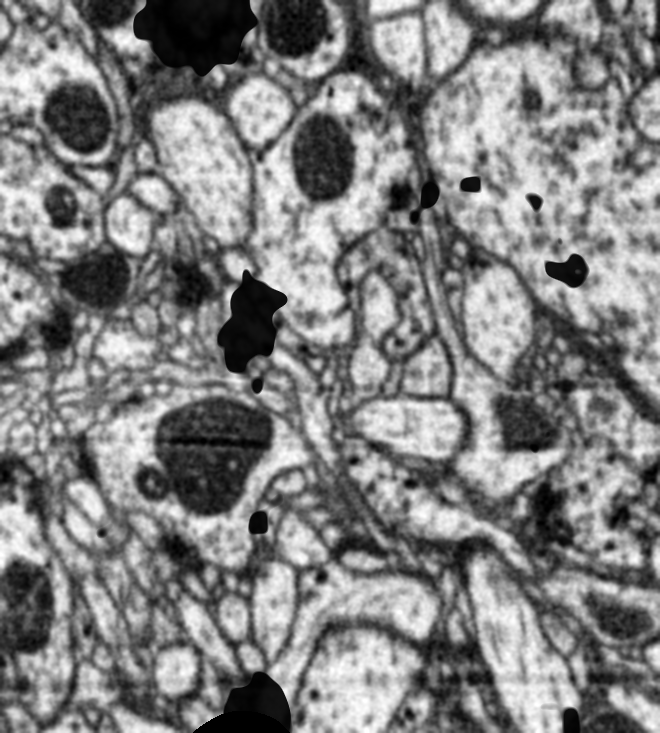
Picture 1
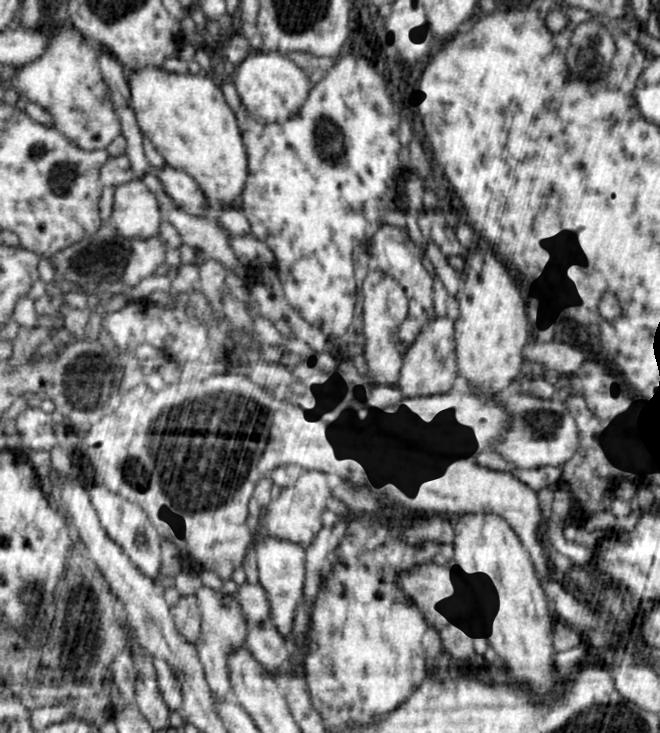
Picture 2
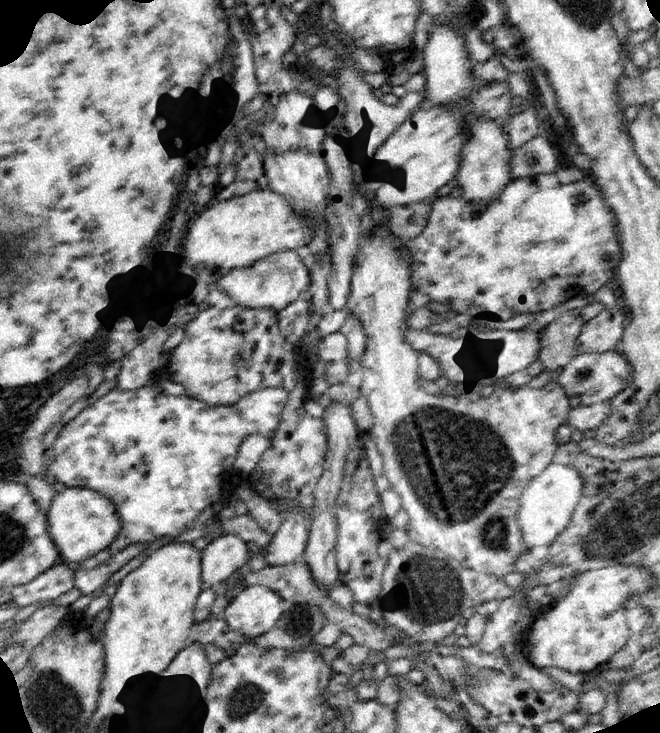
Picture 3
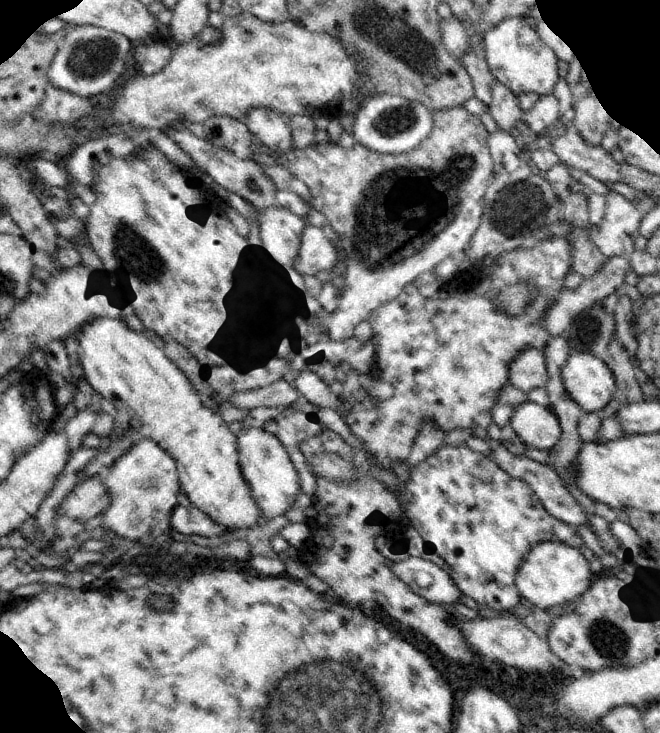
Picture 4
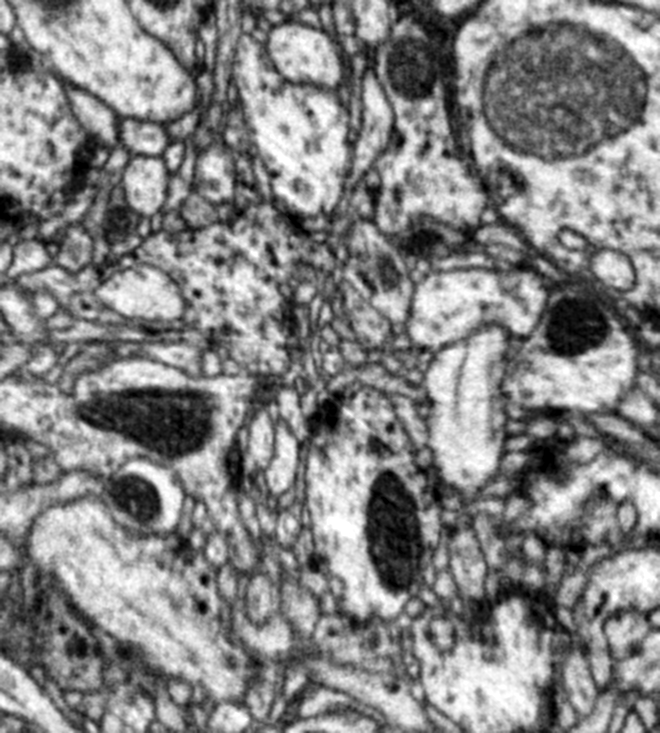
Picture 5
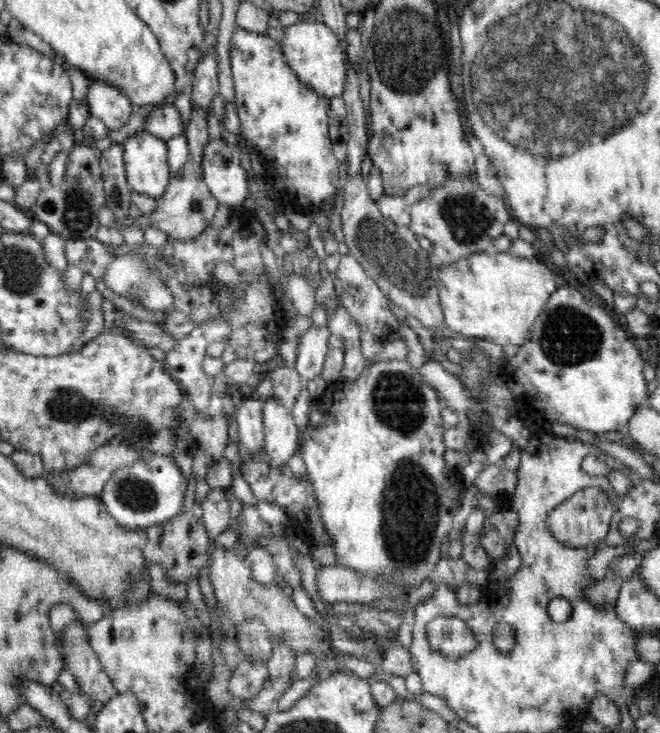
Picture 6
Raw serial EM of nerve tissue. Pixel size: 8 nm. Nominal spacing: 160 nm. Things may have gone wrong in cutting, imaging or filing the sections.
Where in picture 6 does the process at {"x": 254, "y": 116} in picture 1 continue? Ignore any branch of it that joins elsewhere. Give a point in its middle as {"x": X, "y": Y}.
{"x": 312, "y": 50}

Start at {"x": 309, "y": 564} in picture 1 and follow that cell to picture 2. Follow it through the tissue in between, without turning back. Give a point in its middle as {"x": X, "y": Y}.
{"x": 295, "y": 517}

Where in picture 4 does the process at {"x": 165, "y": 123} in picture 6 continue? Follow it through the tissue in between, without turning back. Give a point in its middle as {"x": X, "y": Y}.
{"x": 641, "y": 418}

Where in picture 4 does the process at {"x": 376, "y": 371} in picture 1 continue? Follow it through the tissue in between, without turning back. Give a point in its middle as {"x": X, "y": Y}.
{"x": 292, "y": 430}

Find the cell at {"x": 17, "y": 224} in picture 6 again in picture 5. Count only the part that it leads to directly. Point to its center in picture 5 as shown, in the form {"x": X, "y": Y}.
{"x": 30, "y": 255}

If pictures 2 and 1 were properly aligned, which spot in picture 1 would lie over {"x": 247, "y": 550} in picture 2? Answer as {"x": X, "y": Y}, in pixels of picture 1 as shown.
{"x": 245, "y": 547}

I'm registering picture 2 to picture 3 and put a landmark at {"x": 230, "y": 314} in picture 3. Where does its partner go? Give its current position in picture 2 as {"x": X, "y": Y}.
{"x": 421, "y": 298}

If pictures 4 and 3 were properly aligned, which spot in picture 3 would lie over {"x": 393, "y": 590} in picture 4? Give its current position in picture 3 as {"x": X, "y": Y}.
{"x": 98, "y": 363}

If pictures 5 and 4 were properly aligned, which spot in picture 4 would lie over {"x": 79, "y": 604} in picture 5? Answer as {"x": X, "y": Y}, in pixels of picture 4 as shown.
{"x": 370, "y": 27}

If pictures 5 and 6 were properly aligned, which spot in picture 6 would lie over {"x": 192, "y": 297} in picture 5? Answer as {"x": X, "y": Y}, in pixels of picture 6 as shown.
{"x": 187, "y": 297}

